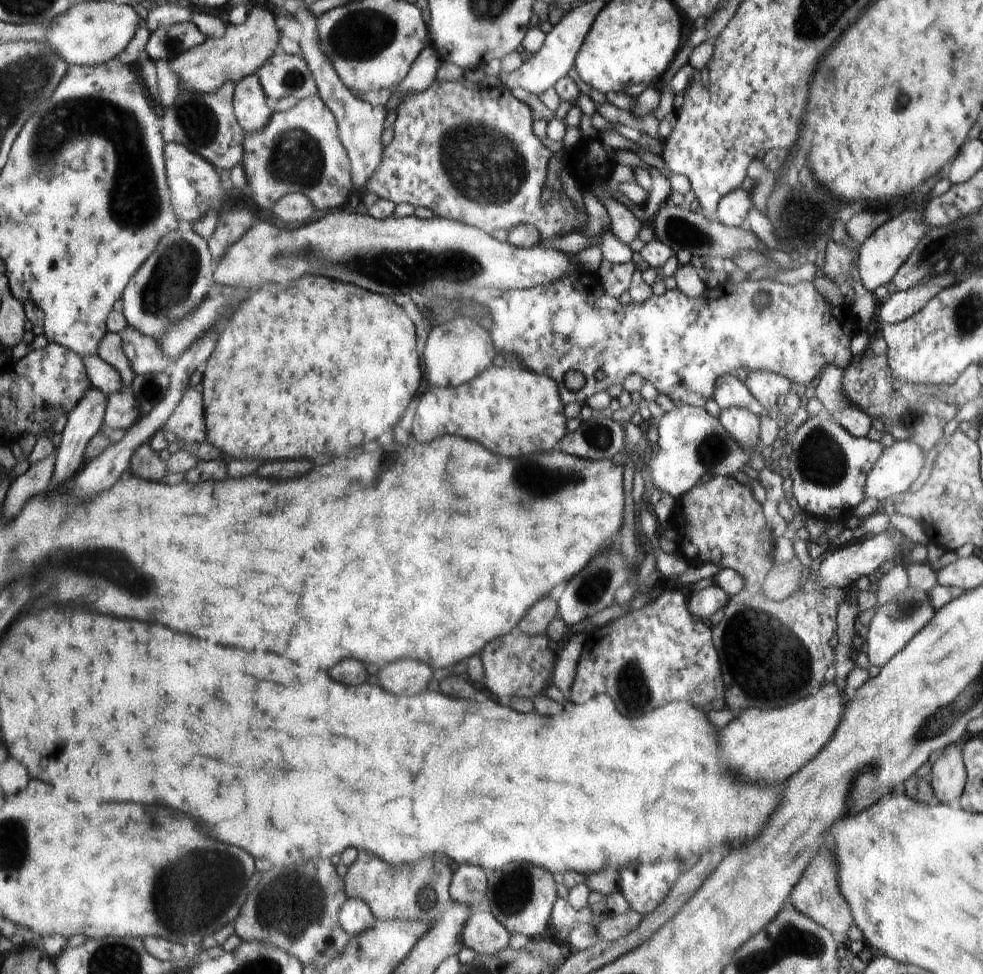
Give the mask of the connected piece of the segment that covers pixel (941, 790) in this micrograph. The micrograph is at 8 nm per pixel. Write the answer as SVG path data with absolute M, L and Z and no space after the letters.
M948 745L932 765L931 787L940 803L956 805L967 781L960 748Z

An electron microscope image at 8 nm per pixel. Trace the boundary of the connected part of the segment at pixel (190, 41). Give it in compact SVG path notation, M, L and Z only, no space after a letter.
M190 21L157 28L149 34L145 47L149 57L155 60L172 60L186 49L202 44L207 39Z

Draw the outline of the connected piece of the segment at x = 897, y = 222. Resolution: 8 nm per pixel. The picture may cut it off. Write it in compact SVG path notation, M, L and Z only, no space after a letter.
M906 210L902 214L892 216L868 236L859 248L856 268L856 278L862 282L864 288L874 293L878 286L890 282L900 265L904 264L908 255L918 246L919 240L928 232L929 227L922 213Z

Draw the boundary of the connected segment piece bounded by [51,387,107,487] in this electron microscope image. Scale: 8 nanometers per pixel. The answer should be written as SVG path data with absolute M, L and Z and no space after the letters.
M92 387L91 390L79 400L79 404L75 410L69 412L63 432L58 436L58 447L55 452L55 469L51 480L56 487L68 484L68 482L78 474L78 468L80 468L80 464L82 464L82 456L85 455L86 444L91 442L91 439L94 438L96 432L98 432L100 426L102 426L102 418L105 418L104 410L107 410L106 394Z

